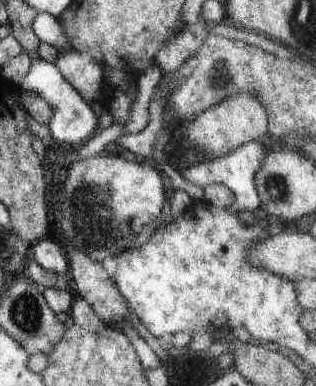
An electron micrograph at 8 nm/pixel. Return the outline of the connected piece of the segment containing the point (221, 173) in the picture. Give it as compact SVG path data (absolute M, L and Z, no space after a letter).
M249 141L225 156L220 156L213 160L206 160L206 162L200 162L200 164L194 164L194 166L182 170L179 174L186 182L195 184L201 189L213 183L222 184L234 196L233 204L231 205L232 210L236 213L243 210L254 212L259 209L259 199L253 188L253 177L256 175L260 164L262 164L266 152L268 150L262 144Z

